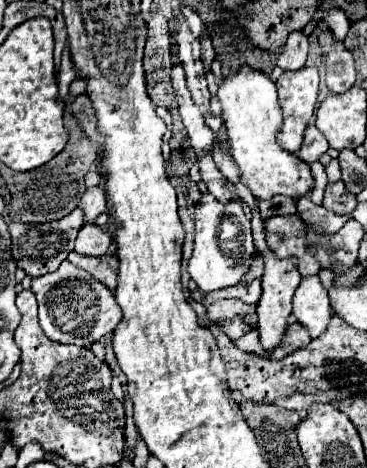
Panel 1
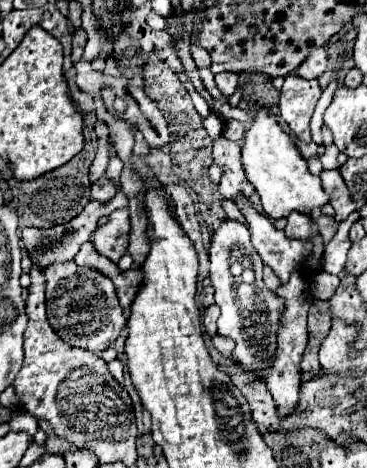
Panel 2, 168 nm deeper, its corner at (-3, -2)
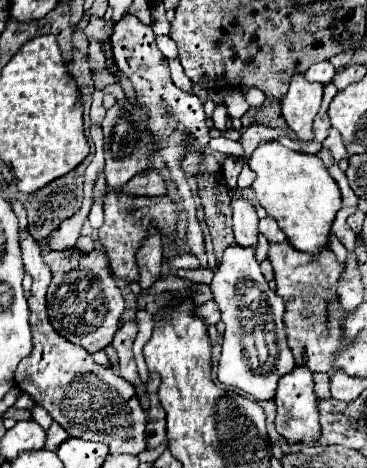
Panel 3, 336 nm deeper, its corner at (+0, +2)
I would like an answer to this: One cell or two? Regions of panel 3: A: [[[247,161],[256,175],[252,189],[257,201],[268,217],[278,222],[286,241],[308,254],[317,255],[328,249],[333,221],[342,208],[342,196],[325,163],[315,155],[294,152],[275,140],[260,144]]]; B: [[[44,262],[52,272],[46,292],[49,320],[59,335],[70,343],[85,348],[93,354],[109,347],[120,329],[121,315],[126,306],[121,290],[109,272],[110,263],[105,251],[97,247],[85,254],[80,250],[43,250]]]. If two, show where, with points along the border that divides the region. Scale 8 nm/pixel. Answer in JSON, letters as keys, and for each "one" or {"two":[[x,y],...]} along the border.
{"A":"one","B":"one"}

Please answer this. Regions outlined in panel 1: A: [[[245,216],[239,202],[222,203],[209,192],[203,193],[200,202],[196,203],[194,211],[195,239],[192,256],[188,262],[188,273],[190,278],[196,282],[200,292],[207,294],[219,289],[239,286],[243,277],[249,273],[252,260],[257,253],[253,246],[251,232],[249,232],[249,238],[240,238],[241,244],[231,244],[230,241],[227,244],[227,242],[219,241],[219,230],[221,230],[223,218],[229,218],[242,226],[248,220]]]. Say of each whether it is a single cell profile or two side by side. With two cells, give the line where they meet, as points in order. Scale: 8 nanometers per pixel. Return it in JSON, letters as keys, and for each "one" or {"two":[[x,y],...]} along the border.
{"A":"one"}

